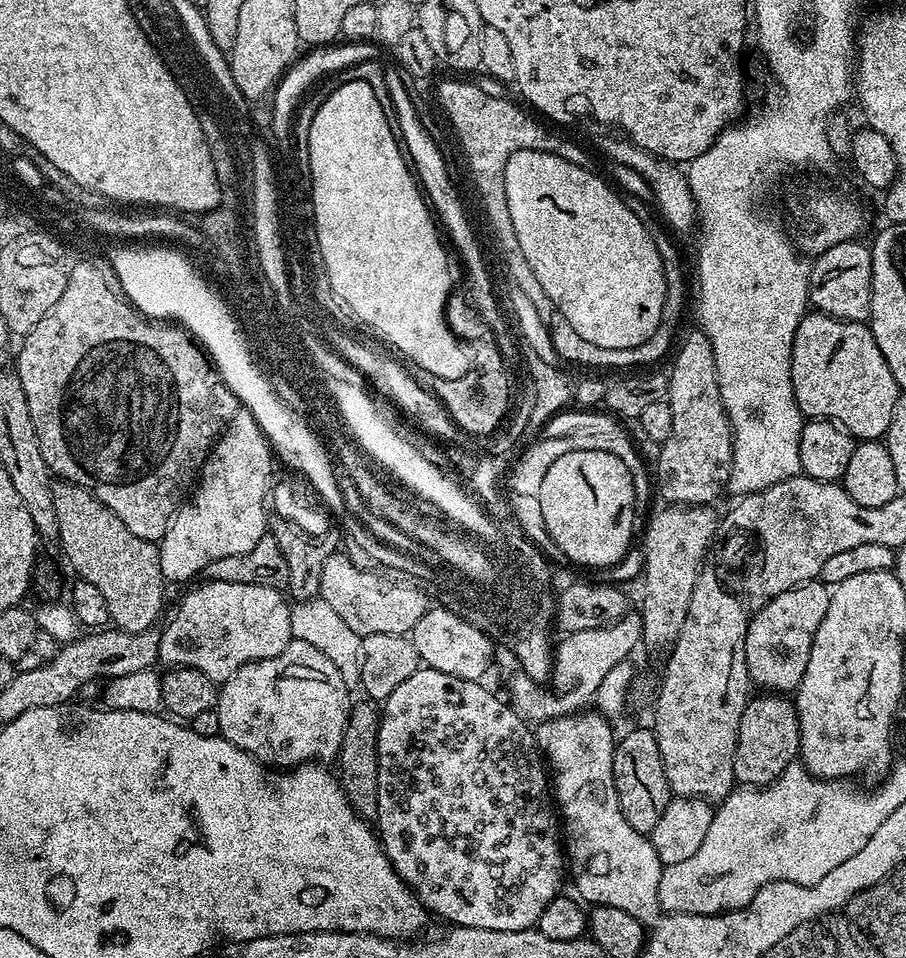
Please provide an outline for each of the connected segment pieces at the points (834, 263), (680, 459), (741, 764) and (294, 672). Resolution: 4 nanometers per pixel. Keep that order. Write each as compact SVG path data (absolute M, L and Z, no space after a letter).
M859 239L838 242L811 261L808 302L813 309L839 320L867 321L872 315L872 249Z
M695 330L675 349L676 361L672 364L672 372L668 376L668 395L666 397L670 411L674 414L674 426L670 429L670 438L659 445L660 457L654 466L654 488L660 496L672 506L708 506L720 496L720 491L728 488L728 479L734 458L734 442L732 427L722 402L722 394L718 386L718 370L714 366L714 346L710 346L710 338L704 331Z
M756 694L751 697L738 726L738 742L734 750L736 783L750 788L772 784L799 757L800 727L796 705L784 694Z
M292 639L274 658L259 660L242 666L231 678L219 685L215 712L218 714L220 735L238 750L250 754L256 763L272 770L287 770L297 764L309 761L335 761L340 755L342 734L346 734L348 713L354 703L350 689L342 682L342 674L334 667L334 662L326 658L314 646Z

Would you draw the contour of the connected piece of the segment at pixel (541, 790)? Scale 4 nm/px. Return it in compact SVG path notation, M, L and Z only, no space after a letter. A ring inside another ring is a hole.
M421 666L421 667L419 667L419 668L417 668L417 670L416 670L416 672L415 672L415 673L414 673L414 674L410 674L410 678L406 678L406 682L402 682L402 683L401 683L401 684L399 684L399 685L398 685L398 686L394 686L394 690L393 690L393 691L392 691L392 693L391 693L391 694L389 694L389 696L388 696L388 697L386 697L386 699L385 699L385 700L384 700L384 701L383 701L383 702L382 702L382 707L381 707L381 708L380 708L380 725L379 725L379 726L378 726L378 794L377 794L377 795L376 795L376 797L377 797L377 798L378 798L378 810L377 810L377 811L376 811L376 815L375 815L375 817L374 817L374 824L375 824L375 827L376 827L376 828L377 828L377 829L378 829L378 835L379 835L379 838L380 838L380 843L381 843L381 844L383 844L383 846L384 846L384 853L386 853L386 854L387 854L387 855L388 855L388 857L389 857L389 858L390 858L390 862L391 862L391 863L392 863L392 865L393 865L393 866L394 866L394 868L395 868L395 870L396 870L396 872L397 872L397 873L398 873L398 875L399 875L399 876L400 876L400 877L401 877L401 878L403 878L403 879L404 879L404 880L405 880L405 882L406 882L406 883L408 883L408 887L409 887L409 888L411 888L411 889L412 889L412 891L413 891L413 892L415 892L415 893L416 893L416 897L418 897L418 898L419 898L419 900L421 900L421 901L422 901L422 903L424 903L424 906L425 906L425 909L427 909L427 911L428 911L428 912L429 912L429 913L431 913L431 915L432 915L432 916L433 916L433 917L436 917L436 916L441 916L441 918L442 918L442 919L444 919L444 920L441 920L441 921L444 921L444 922L447 922L447 923L448 923L448 924L449 924L449 925L452 925L452 926L455 926L455 925L458 925L458 924L461 924L461 925L462 925L462 926L470 926L470 927L471 927L471 928L481 928L481 929L482 929L482 930L526 930L526 929L527 929L527 928L536 928L536 927L537 927L537 925L539 925L539 922L540 922L540 915L541 915L541 914L542 914L542 910L546 910L546 906L550 906L550 902L551 902L551 901L552 901L552 899L554 899L554 897L555 897L555 896L559 896L559 895L561 895L561 892L562 892L562 888L560 888L560 879L562 879L562 878L563 878L563 876L564 876L564 879L565 879L565 876L566 876L566 856L565 856L565 853L564 853L564 852L563 852L563 851L562 851L562 828L561 828L561 825L560 825L560 824L559 824L559 823L558 823L558 812L557 812L557 809L556 809L556 808L555 808L555 807L554 807L554 796L553 796L553 793L552 793L552 792L551 792L551 791L550 791L550 776L549 776L549 773L548 773L548 772L547 772L547 771L546 771L546 761L545 761L545 759L544 759L544 757L543 757L543 755L542 755L542 753L541 753L541 751L540 751L540 747L538 747L538 746L537 746L537 745L536 745L536 734L535 734L535 731L533 731L533 729L532 729L532 728L531 728L531 727L530 727L530 724L529 724L529 721L527 721L527 720L525 720L525 719L524 719L524 717L523 717L523 716L521 716L521 715L520 715L520 713L519 713L519 712L517 712L517 711L516 711L516 709L515 709L515 708L513 708L513 707L512 707L512 705L511 705L511 703L509 703L509 701L508 701L508 700L507 700L507 699L504 699L504 698L501 698L501 700L499 700L499 698L498 698L498 697L496 697L496 696L495 696L495 694L494 694L494 693L492 693L492 692L491 692L491 690L490 690L490 689L488 689L488 688L487 688L487 686L486 686L486 685L487 685L487 683L484 683L484 682L481 682L481 681L478 681L478 680L467 680L467 679L466 679L466 678L454 678L454 674L442 674L442 670L434 670L434 669L433 669L433 668L430 668L430 667L427 667L427 666Z

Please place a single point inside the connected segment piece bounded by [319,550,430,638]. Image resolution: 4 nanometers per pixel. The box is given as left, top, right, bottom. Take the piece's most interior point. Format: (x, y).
(370, 604)

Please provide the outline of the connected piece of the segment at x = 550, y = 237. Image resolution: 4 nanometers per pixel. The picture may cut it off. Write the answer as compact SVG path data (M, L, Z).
M518 150L514 154L510 154L510 158L506 162L506 206L509 207L514 234L522 254L525 256L529 269L533 271L537 282L541 284L542 290L549 296L555 311L560 312L562 318L566 318L566 322L570 322L570 326L574 326L574 330L578 330L578 334L582 334L582 338L586 338L586 342L594 342L594 346L613 348L614 350L642 346L642 342L646 342L646 338L650 338L650 334L654 334L654 330L658 330L662 318L662 310L668 293L664 263L658 254L658 246L654 246L650 230L638 220L634 211L626 206L625 197L616 193L602 177L595 176L594 173L592 168L583 169L582 166L568 162L566 158L556 157L554 153Z

